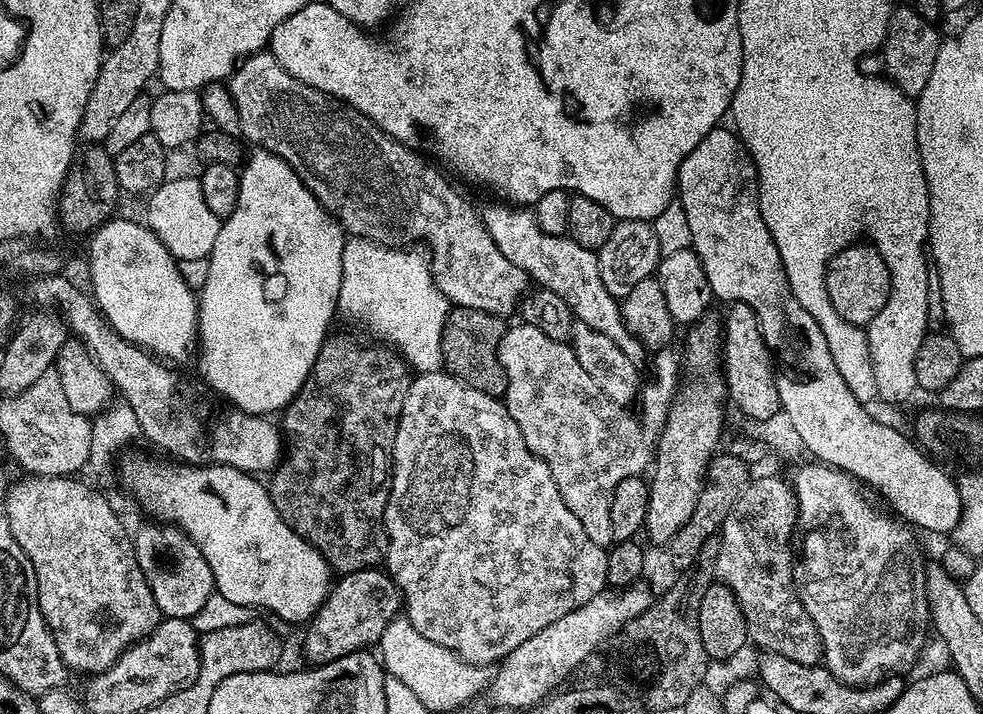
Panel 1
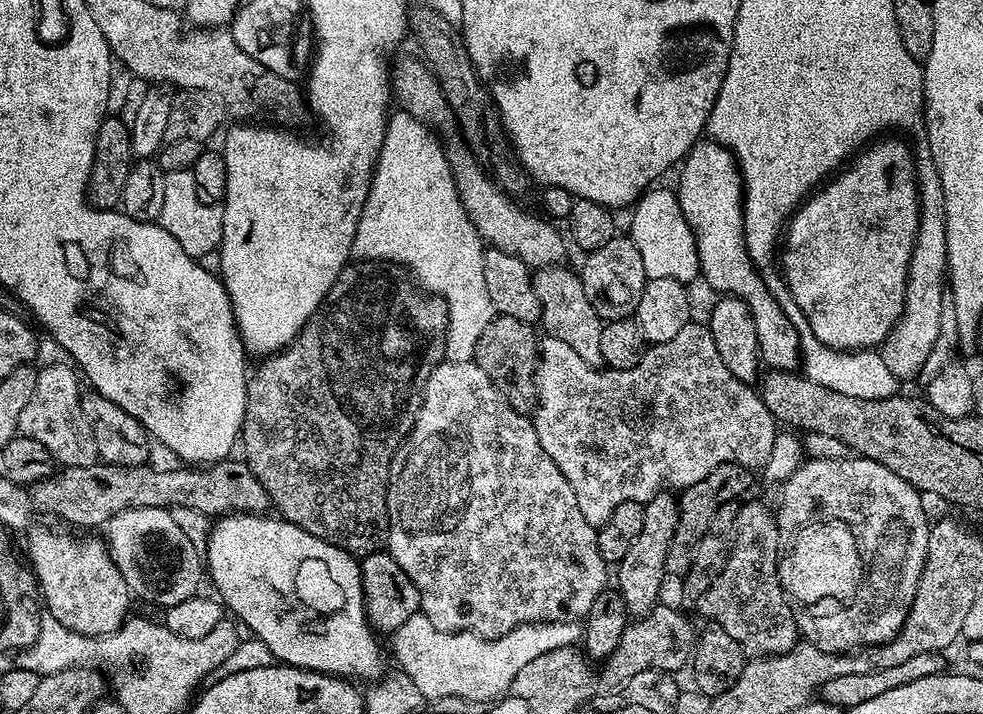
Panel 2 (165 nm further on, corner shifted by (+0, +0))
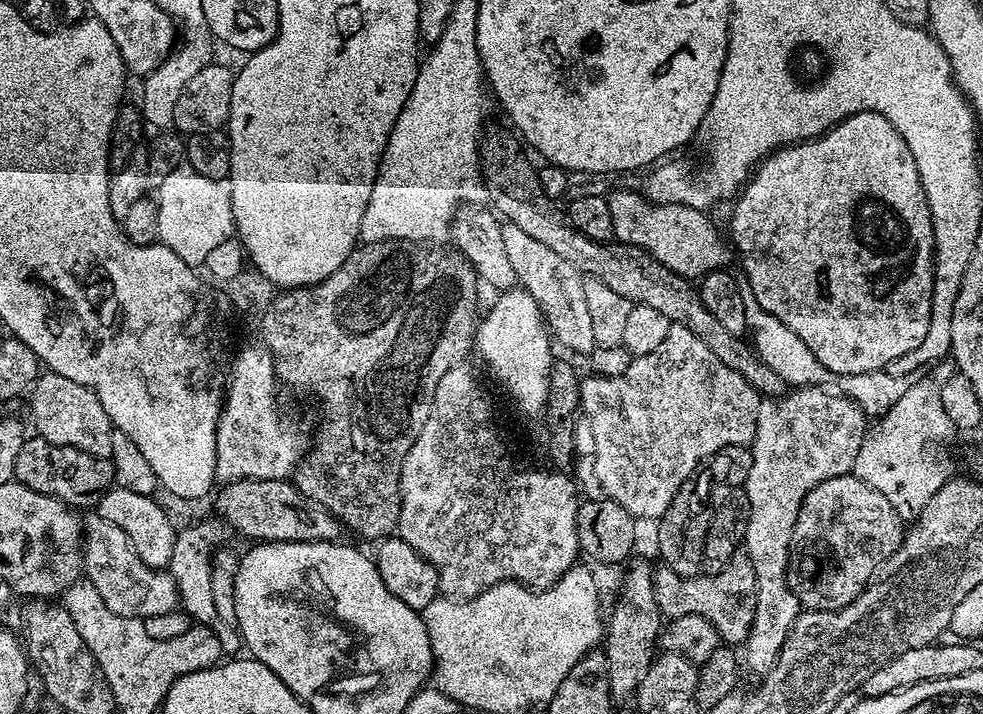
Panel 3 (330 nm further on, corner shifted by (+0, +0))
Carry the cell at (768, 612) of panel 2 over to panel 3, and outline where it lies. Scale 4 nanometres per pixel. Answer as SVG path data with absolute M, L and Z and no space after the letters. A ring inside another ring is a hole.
M738 550L731 562L720 572L699 576L679 576L674 570L660 566L654 572L654 594L658 598L660 615L677 620L686 614L706 618L718 630L721 641L728 646L740 646L754 626L756 609L756 579L748 553Z

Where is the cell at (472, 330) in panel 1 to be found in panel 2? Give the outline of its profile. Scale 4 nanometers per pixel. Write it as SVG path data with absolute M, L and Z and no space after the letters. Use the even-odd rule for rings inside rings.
M497 314L492 317L490 326L482 330L474 357L475 364L486 370L486 378L494 382L506 402L526 417L531 417L536 411L536 363L540 361L540 340L536 330L533 325L518 322L518 318Z

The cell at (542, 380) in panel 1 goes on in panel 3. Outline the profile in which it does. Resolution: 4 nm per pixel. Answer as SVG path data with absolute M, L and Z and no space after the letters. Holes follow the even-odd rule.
M673 324L666 334L666 339L655 350L632 359L630 366L626 366L622 374L617 376L588 374L588 377L585 375L581 379L578 424L579 427L580 424L584 427L584 432L592 439L592 444L584 444L581 448L579 445L578 455L574 460L574 476L578 481L579 491L589 500L616 500L618 506L625 508L631 516L637 518L645 516L646 519L652 520L651 522L659 521L660 516L666 514L670 502L674 502L677 494L687 485L684 483L691 478L692 471L703 460L705 463L714 453L726 446L751 445L758 426L758 406L761 399L760 393L754 390L754 386L750 386L750 382L746 382L746 378L742 378L742 374L738 374L738 370L730 370L730 366L725 366L695 334L690 334L690 330L686 330L681 324Z

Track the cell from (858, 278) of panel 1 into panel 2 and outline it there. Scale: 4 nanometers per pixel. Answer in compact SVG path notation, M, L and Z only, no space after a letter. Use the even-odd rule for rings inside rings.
M888 138L873 139L871 143L855 153L831 179L821 183L818 190L813 191L812 195L792 213L786 225L786 231L782 236L782 247L778 252L778 268L781 268L779 271L782 273L787 295L792 295L793 301L791 303L802 310L813 335L830 348L845 350L875 349L884 343L903 314L912 247L916 241L916 234L920 231L920 193L916 179L913 149L905 141L904 145L900 140L884 139Z

